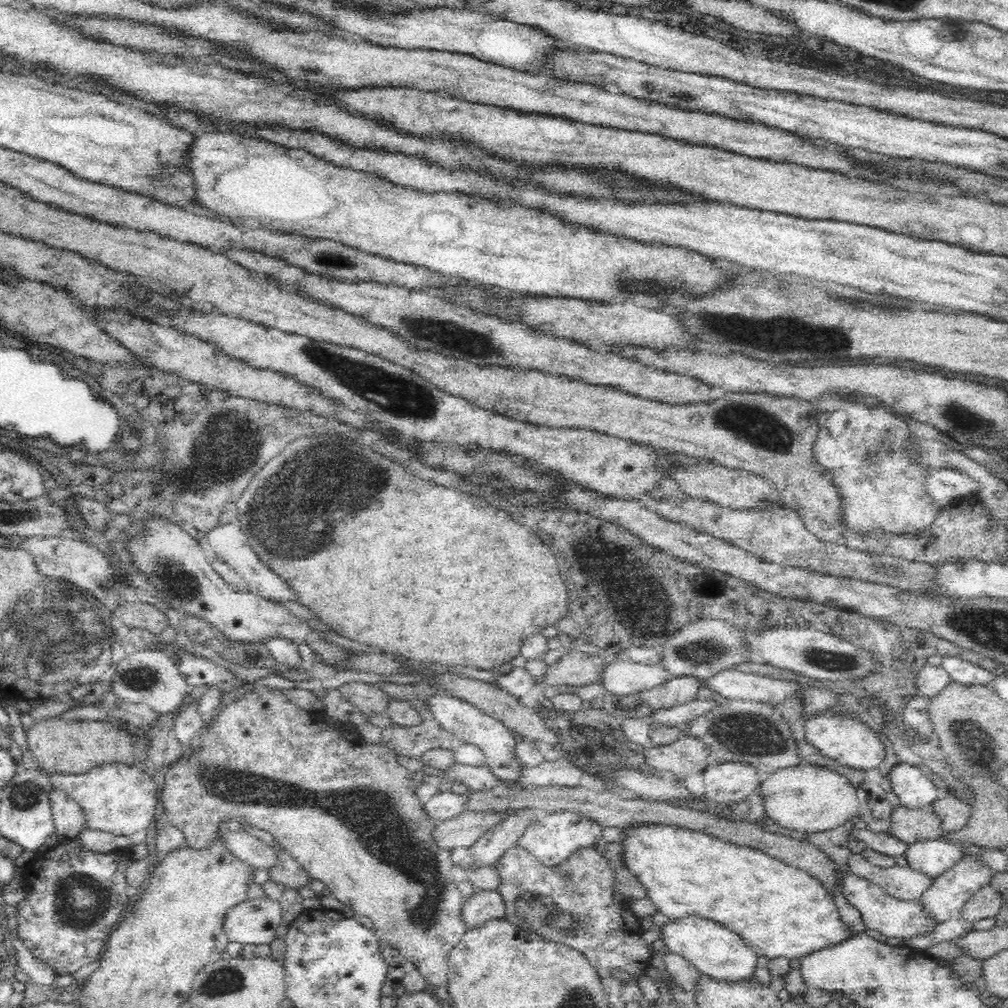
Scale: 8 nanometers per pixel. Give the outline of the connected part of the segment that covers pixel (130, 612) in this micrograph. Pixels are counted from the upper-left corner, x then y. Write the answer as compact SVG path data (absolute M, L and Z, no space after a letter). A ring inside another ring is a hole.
M135 600L128 601L117 606L113 611L116 623L123 623L128 626L144 628L151 633L160 635L161 632L168 628L168 618L159 608L153 604Z

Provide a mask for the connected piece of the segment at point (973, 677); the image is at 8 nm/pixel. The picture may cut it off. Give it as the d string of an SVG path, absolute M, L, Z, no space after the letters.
M944 656L941 665L951 676L951 680L963 685L986 685L994 680L996 674L991 670L984 670L977 664L972 664L962 658Z

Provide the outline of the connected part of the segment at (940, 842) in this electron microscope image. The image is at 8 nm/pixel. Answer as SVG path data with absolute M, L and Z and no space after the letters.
M943 838L910 843L906 852L908 866L936 878L965 858L962 845Z

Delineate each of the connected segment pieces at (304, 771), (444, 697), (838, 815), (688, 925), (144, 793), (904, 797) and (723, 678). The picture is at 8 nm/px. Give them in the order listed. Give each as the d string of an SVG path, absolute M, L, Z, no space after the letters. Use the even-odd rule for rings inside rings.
M268 686L256 688L223 706L210 728L202 728L188 744L180 745L181 756L190 753L193 744L194 747L195 744L201 744L191 756L177 760L176 764L171 764L165 772L165 783L160 798L163 802L163 810L169 819L168 822L177 826L186 836L186 845L194 849L209 848L217 838L219 828L224 827L231 820L270 832L276 839L277 847L286 850L312 879L322 881L330 895L351 907L355 914L368 917L374 923L374 930L387 941L387 944L398 949L411 966L420 970L422 977L428 981L429 989L444 986L449 981L449 954L457 944L460 944L469 929L464 921L466 897L460 893L456 881L452 878L452 870L456 867L452 862L454 849L444 849L438 845L433 834L437 821L424 810L423 803L416 796L419 784L410 778L410 772L396 758L398 752L390 748L383 739L378 744L367 743L360 736L350 740L350 735L342 736L336 725L337 722L331 722L329 718L322 723L322 720L318 720L318 716L292 704L282 693L282 689L272 689Z
M435 694L429 699L431 716L436 719L448 732L455 734L459 742L470 742L484 751L487 766L504 782L514 783L522 776L526 766L516 754L516 745L521 739L514 731L502 724L497 718L484 714L473 704L448 694Z
M798 765L767 773L757 792L763 796L766 816L781 827L801 833L838 828L859 812L857 788L842 774L819 765Z
M691 915L671 920L662 928L663 941L670 952L679 954L692 963L700 972L717 981L742 981L753 977L757 968L758 955L745 943L743 938L717 921Z
M114 760L110 764L94 766L84 773L51 774L50 779L56 789L66 792L82 806L90 830L131 836L153 825L159 798L152 776L146 774L140 764L124 764Z
M903 762L895 765L888 774L891 788L901 800L901 805L908 808L929 810L937 799L936 780L930 781L922 775L916 764Z
M736 669L720 671L702 681L702 685L715 691L717 697L723 700L740 699L766 704L782 704L786 698L800 692L796 682L774 679L770 674L759 676Z

